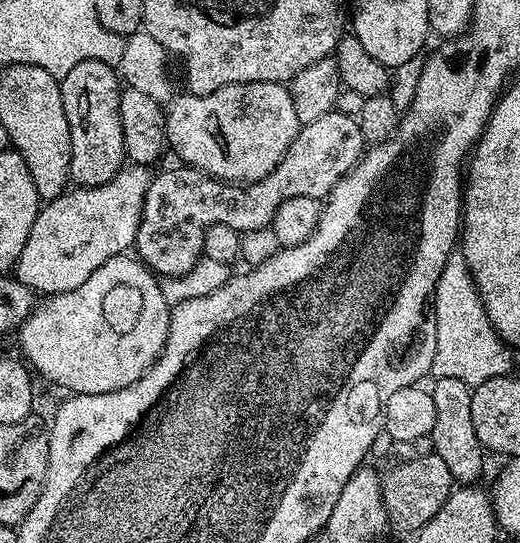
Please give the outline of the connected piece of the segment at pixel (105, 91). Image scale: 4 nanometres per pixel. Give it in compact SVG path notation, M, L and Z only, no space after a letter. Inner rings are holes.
M88 59L84 63L76 63L68 75L60 79L62 98L64 99L64 115L68 115L68 127L70 128L70 181L75 186L103 185L120 172L127 160L124 151L124 131L120 127L120 77L115 66Z

